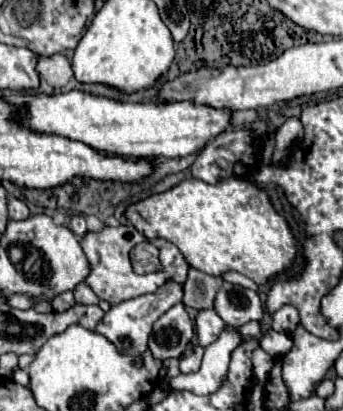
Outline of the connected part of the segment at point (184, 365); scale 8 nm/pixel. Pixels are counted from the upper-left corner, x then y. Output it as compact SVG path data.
M197 344L191 354L183 356L183 358L181 358L181 372L183 372L183 374L197 372L197 370L199 370L199 364L201 364L201 358L203 358L203 352L205 352L205 348Z

